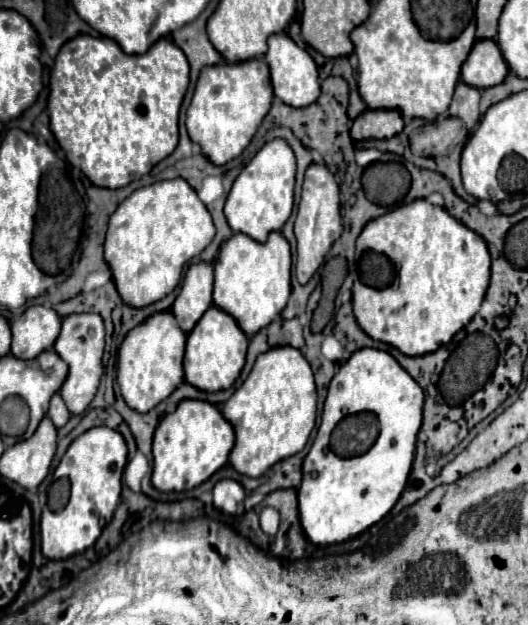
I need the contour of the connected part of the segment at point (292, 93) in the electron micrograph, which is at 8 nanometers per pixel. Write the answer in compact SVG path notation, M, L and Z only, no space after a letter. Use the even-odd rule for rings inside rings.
M275 34L269 38L269 50L267 50L267 64L271 70L271 82L273 82L273 90L275 96L293 106L293 108L305 108L309 104L313 104L319 96L319 72L317 72L317 64L313 62L313 58L299 48L287 34Z

